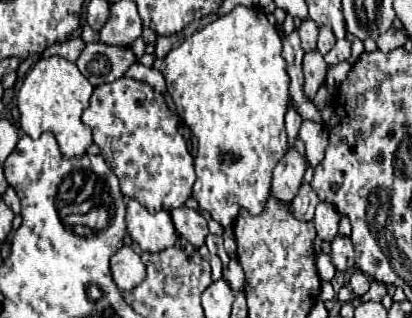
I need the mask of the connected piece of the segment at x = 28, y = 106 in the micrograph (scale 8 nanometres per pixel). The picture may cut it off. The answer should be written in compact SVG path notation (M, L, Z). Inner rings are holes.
M63 57L39 59L33 69L25 75L19 91L17 91L17 107L21 113L19 127L31 139L37 139L41 133L49 131L55 135L61 155L65 159L85 155L91 141L91 131L81 121L83 109L89 105L89 97L93 93L91 83L79 73L77 65Z

